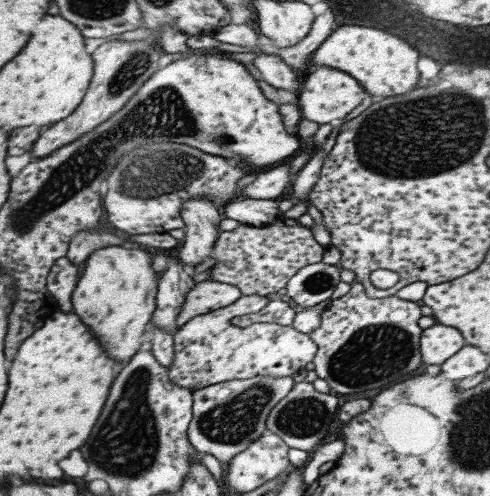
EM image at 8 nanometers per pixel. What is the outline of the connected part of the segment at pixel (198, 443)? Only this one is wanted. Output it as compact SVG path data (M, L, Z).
M253 377L245 380L227 380L219 384L211 384L205 388L199 388L192 392L192 416L186 430L186 438L196 452L211 454L223 466L237 454L245 450L255 440L259 439L265 432L265 421L268 412L279 402L281 398L288 394L294 381L291 377L271 378Z

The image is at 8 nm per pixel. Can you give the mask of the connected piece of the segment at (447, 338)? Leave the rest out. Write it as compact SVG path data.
M435 322L430 328L422 330L420 333L420 362L423 366L440 366L461 346L465 346L465 342L455 328L449 328L449 326Z

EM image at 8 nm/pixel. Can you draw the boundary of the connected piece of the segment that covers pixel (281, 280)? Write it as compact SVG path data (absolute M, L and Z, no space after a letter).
M279 216L257 227L240 224L217 235L210 254L215 262L206 280L231 284L245 296L277 293L297 271L319 262L323 250L313 240L310 229L301 226L295 219Z

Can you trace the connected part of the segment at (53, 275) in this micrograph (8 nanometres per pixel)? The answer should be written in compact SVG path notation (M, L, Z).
M67 257L58 258L50 268L45 282L49 294L55 297L61 312L71 312L70 298L79 278L77 267Z

